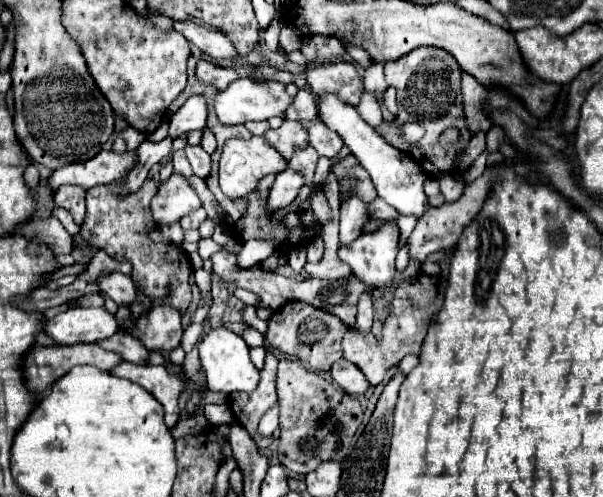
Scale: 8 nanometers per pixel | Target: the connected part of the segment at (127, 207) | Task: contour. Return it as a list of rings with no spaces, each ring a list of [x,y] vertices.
[[[146,180],[136,194],[130,194],[126,198],[120,198],[118,190],[120,190],[120,182],[108,184],[108,186],[94,186],[86,192],[86,196],[90,196],[90,198],[104,196],[104,202],[86,202],[86,206],[88,206],[86,220],[82,224],[80,236],[90,246],[108,252],[108,256],[112,256],[120,262],[130,262],[134,268],[132,280],[136,282],[138,290],[142,294],[146,294],[150,300],[164,298],[164,300],[168,300],[168,302],[164,302],[166,306],[172,306],[178,312],[184,312],[192,302],[190,258],[182,248],[178,248],[170,242],[156,244],[154,240],[148,238],[150,228],[156,228],[156,222],[150,212],[150,200],[156,194],[158,186],[152,180]]]

